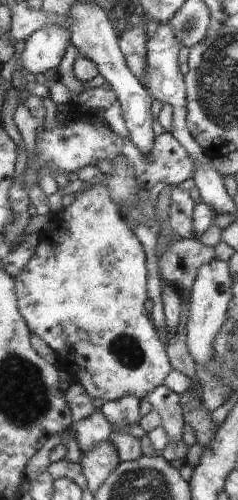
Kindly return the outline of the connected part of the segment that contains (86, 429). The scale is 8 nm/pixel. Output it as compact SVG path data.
M101 409L95 415L79 422L76 425L76 431L82 457L84 458L89 451L97 449L101 443L111 440L115 429L112 421L109 421L109 418Z

